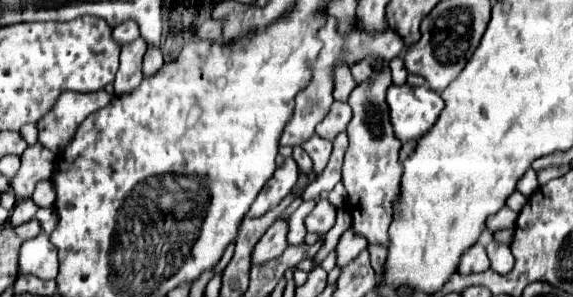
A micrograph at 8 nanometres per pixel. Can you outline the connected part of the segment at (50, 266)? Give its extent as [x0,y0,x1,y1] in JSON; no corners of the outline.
[17,233,59,279]

